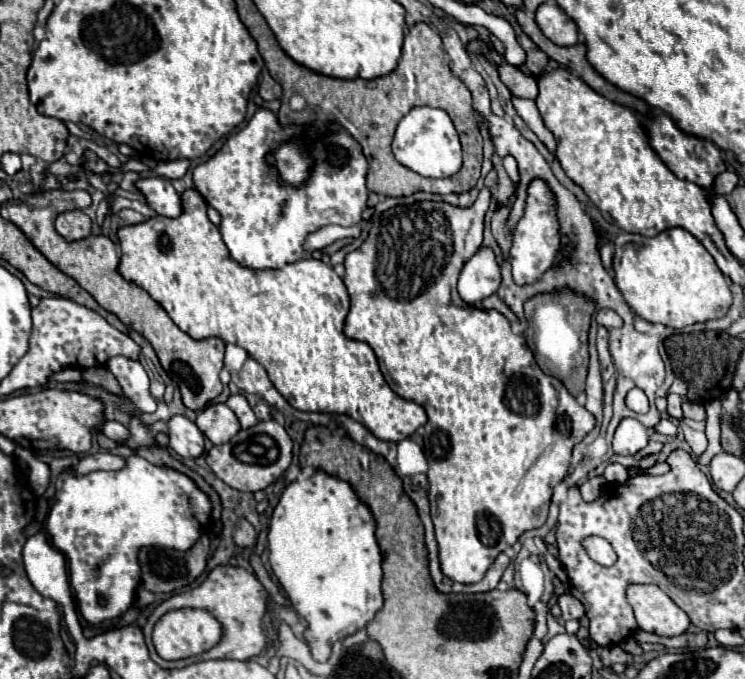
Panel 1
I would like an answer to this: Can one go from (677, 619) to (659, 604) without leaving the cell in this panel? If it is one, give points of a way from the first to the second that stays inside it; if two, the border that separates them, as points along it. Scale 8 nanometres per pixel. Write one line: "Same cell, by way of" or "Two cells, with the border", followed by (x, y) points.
Same cell, by way of (669, 611)

